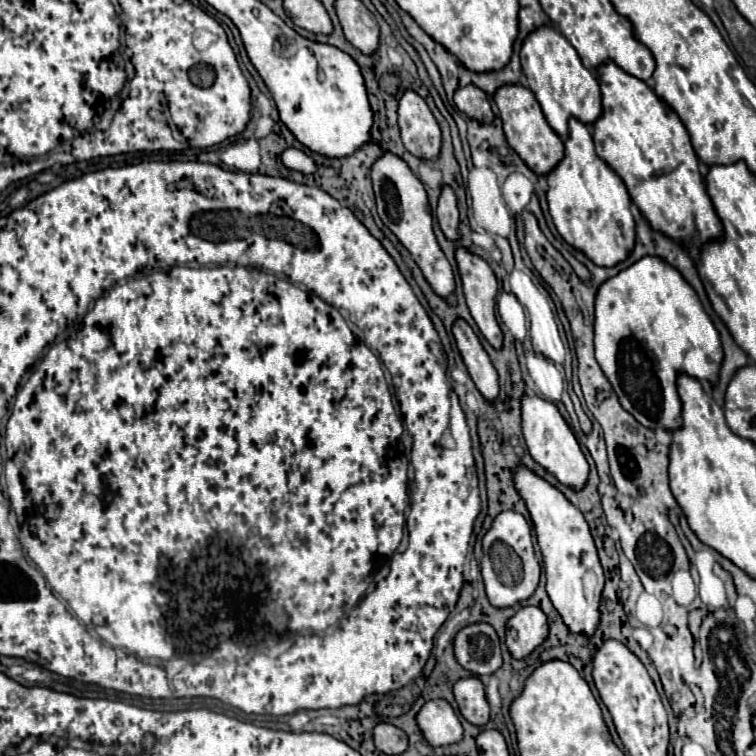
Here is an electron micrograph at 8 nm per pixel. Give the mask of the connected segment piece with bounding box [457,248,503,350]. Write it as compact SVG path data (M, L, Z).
M465 248L457 250L457 264L471 316L485 340L499 350L499 346L503 346L503 332L495 318L497 278L483 258L467 252Z

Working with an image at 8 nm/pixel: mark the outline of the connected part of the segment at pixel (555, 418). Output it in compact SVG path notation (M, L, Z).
M527 394L523 396L521 412L523 412L523 436L525 436L531 458L535 458L537 464L541 464L549 474L553 474L567 488L573 488L577 492L583 490L589 478L589 462L585 454L581 452L581 446L577 438L573 436L571 428L567 426L561 412L557 410L557 406L547 400Z

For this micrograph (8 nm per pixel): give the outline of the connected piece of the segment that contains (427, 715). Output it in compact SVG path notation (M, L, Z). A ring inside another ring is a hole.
M429 700L417 714L419 728L431 746L447 746L463 740L463 726L447 700Z

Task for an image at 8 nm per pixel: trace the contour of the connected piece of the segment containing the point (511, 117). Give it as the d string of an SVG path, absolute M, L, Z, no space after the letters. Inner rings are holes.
M503 84L495 90L493 102L499 108L499 116L503 120L503 130L509 146L525 160L525 164L535 174L547 174L559 162L559 158L563 158L563 140L545 120L535 94L523 84Z

